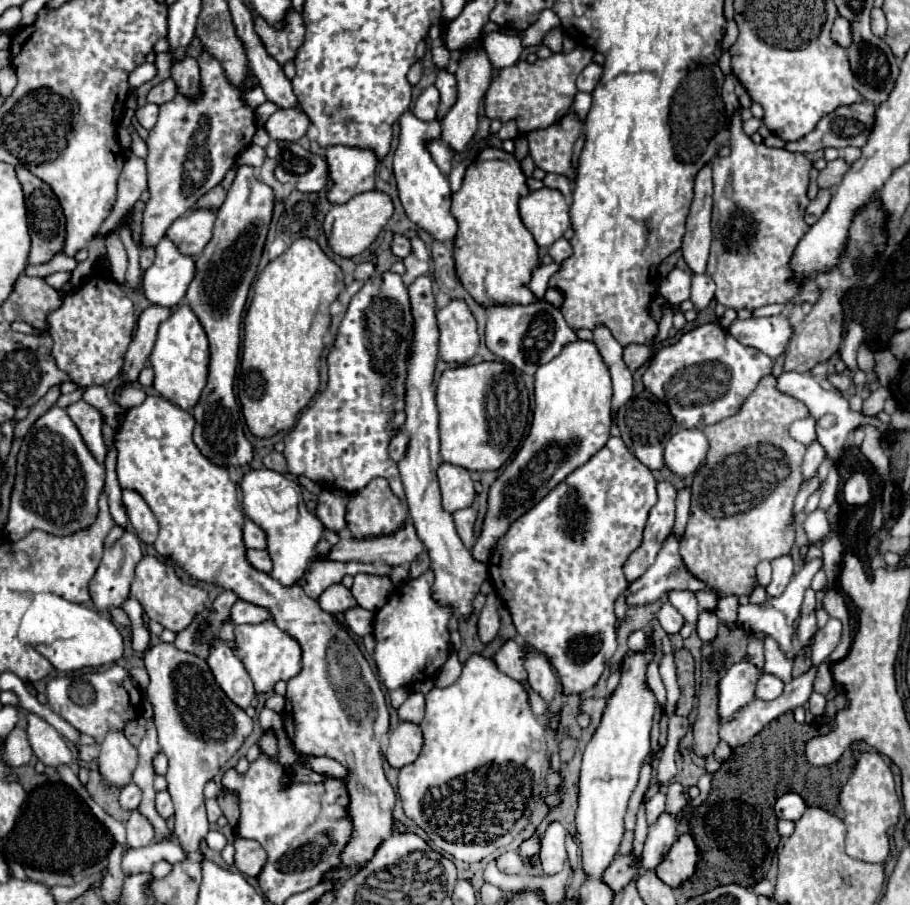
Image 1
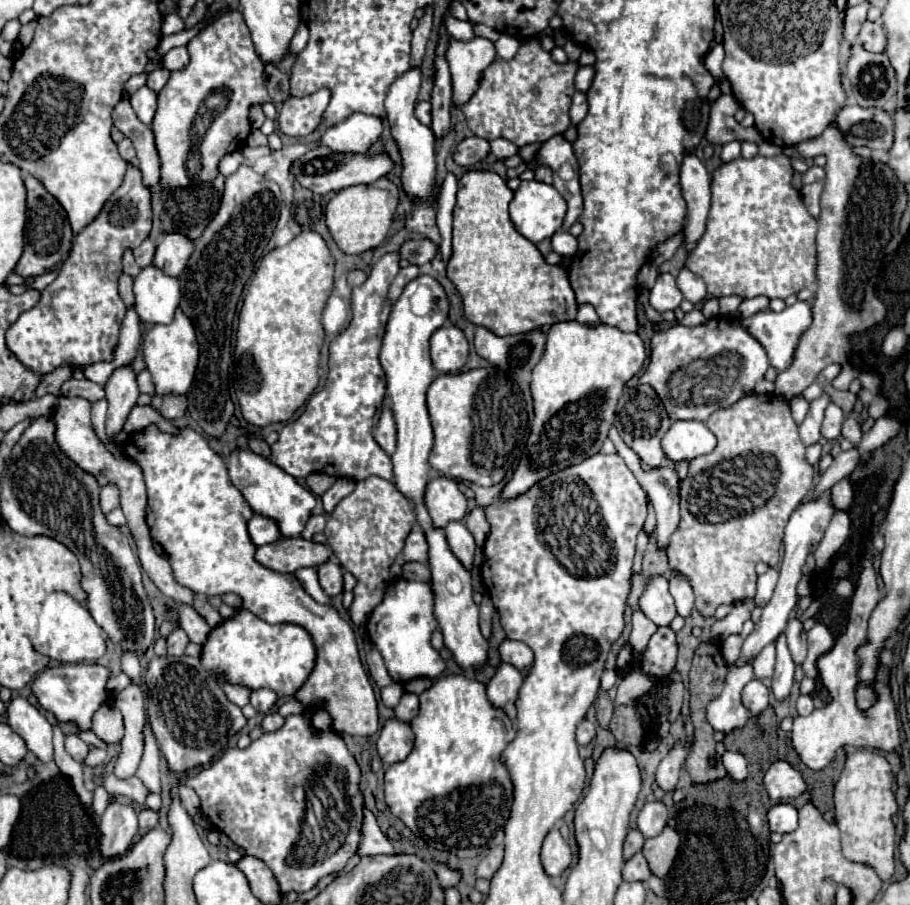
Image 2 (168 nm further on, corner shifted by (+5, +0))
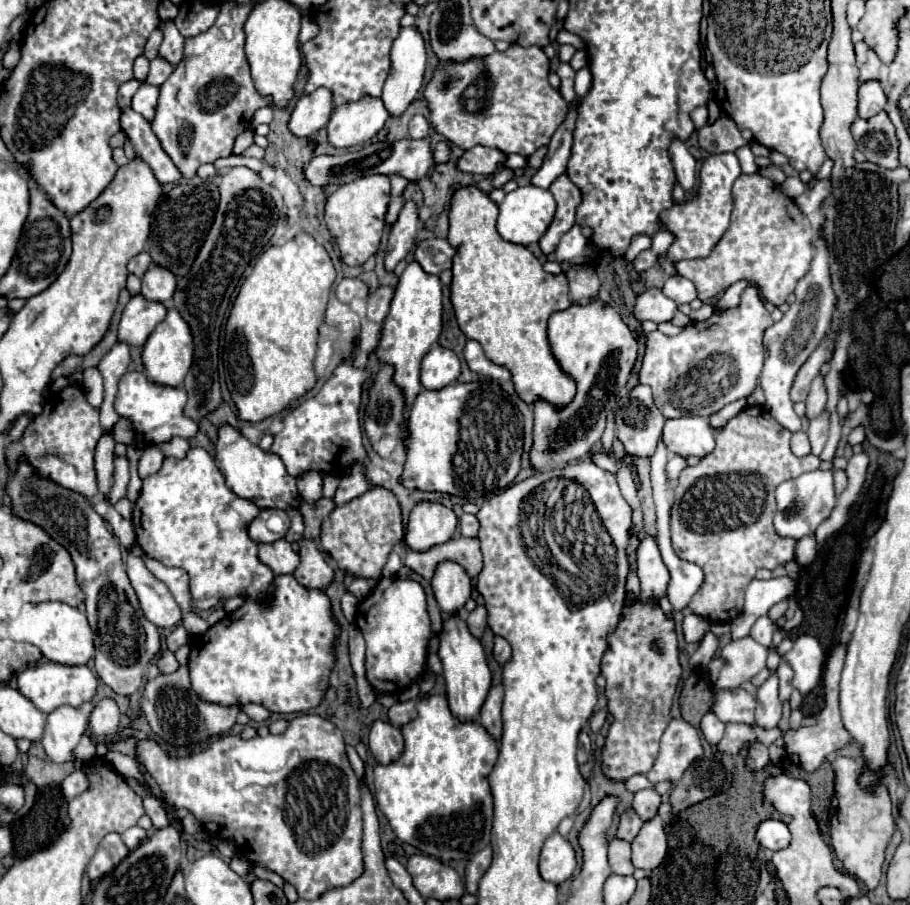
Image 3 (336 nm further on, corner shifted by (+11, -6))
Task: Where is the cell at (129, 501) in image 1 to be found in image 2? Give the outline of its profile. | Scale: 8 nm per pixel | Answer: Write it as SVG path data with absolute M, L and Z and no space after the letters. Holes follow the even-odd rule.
M60 397L60 403L54 411L54 421L56 421L56 441L60 445L60 449L78 465L82 467L84 471L92 473L96 477L96 481L100 485L106 485L106 483L114 483L118 489L120 489L120 507L128 519L128 527L130 527L130 533L136 541L136 549L138 549L138 559L144 567L144 571L150 575L150 579L156 583L156 587L168 595L170 599L174 599L176 603L186 603L190 607L194 607L198 611L198 615L202 615L206 619L206 623L214 629L222 623L222 617L218 615L218 609L212 607L208 603L208 599L202 595L196 595L194 591L178 585L172 577L172 569L168 565L168 561L164 557L160 557L154 547L152 547L152 541L150 541L150 529L146 525L146 485L144 485L144 479L142 479L142 471L140 467L130 461L130 459L118 459L114 457L110 451L106 451L106 447L100 443L100 439L96 437L96 433L92 431L92 423L90 423L90 409L92 405L82 399L82 397Z

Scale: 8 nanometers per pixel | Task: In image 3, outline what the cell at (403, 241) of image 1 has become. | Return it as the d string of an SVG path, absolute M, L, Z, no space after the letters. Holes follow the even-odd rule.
M426 239L418 243L414 259L424 267L426 273L440 275L444 269L452 267L452 257L456 255L456 249L446 239Z

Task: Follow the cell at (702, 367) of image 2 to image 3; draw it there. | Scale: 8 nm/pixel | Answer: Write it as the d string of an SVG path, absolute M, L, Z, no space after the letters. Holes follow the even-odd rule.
M748 285L742 291L740 303L736 309L714 311L714 315L708 321L690 323L686 329L682 329L674 337L668 337L660 331L648 333L646 335L646 353L644 353L642 369L640 369L640 383L652 387L654 403L666 419L676 419L676 417L684 417L684 415L710 417L712 413L720 411L724 405L734 403L738 399L746 399L754 391L760 371L762 371L764 353L766 353L762 337L770 325L772 325L772 319L764 307L758 287Z

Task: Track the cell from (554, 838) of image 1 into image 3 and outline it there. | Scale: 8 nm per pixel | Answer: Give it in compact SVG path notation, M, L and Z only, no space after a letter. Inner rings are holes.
M552 833L540 853L540 875L554 885L564 883L576 869L576 857L572 845L560 835Z

